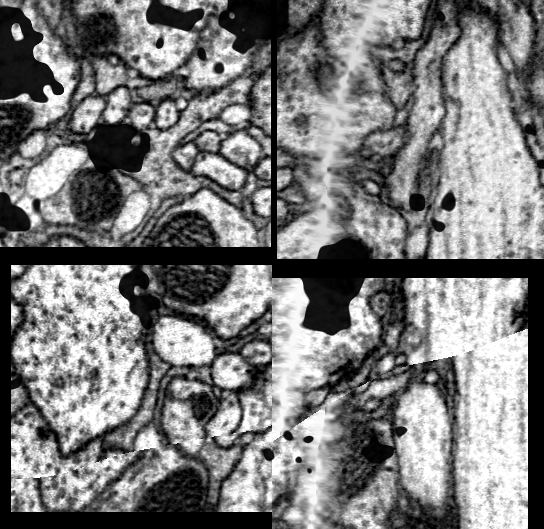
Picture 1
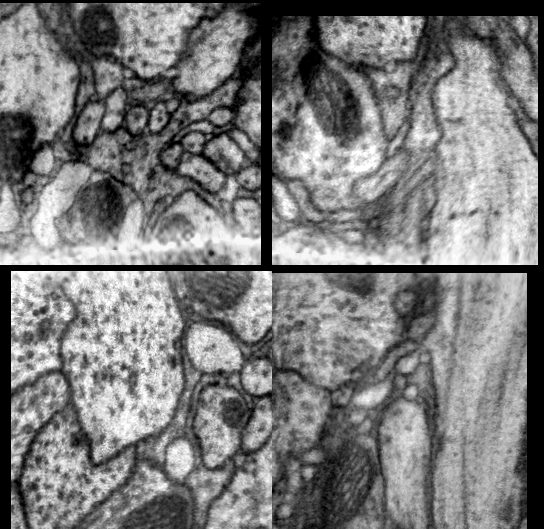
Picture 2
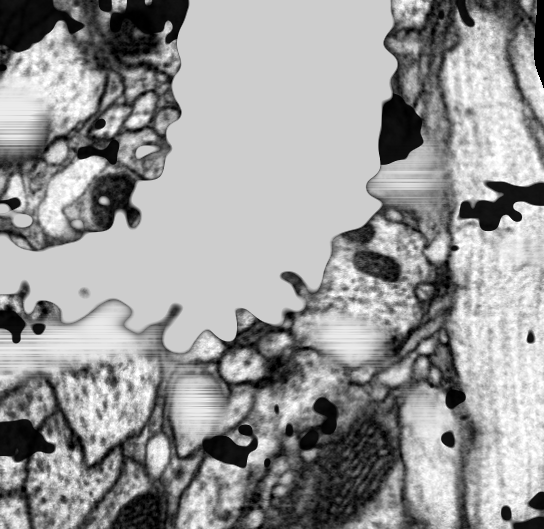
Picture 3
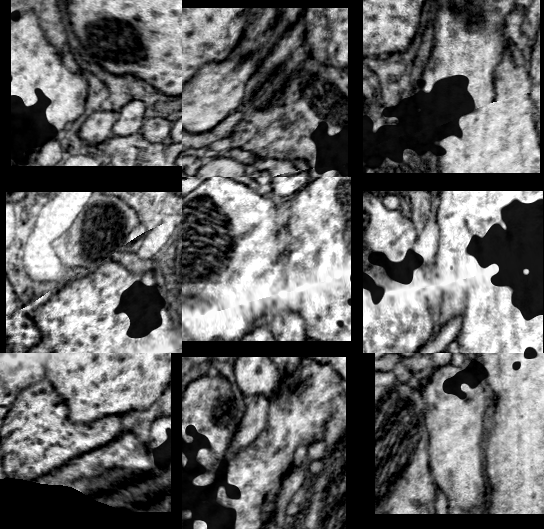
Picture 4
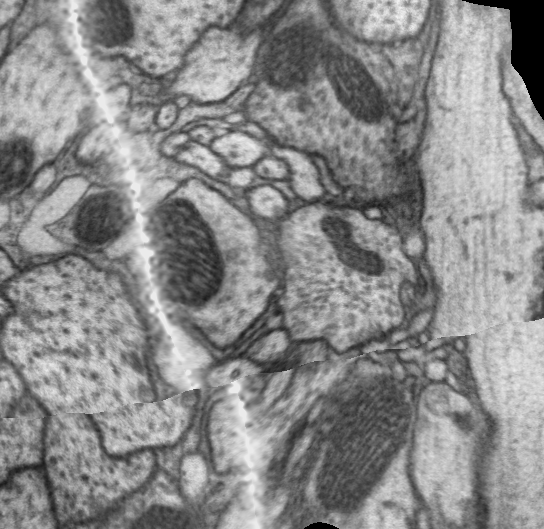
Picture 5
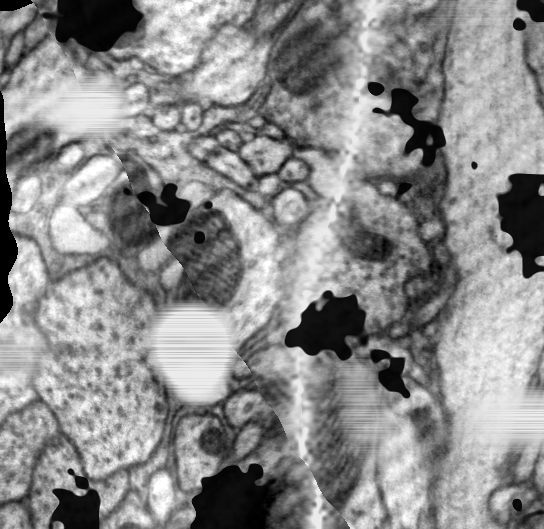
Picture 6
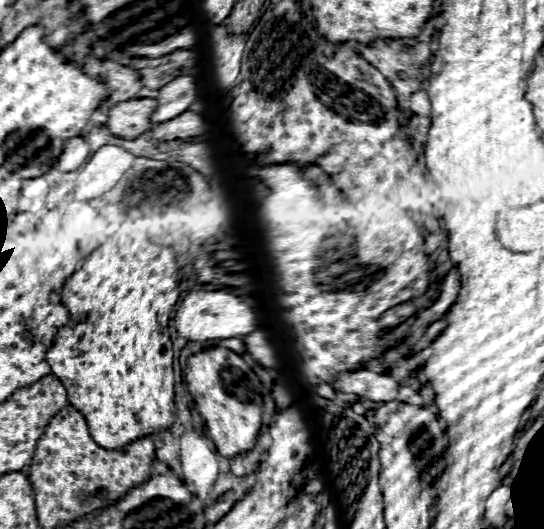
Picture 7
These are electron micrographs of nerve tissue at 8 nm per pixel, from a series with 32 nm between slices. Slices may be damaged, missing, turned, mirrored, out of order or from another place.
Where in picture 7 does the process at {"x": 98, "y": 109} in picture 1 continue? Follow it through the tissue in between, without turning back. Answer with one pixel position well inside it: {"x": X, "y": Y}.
{"x": 129, "y": 120}

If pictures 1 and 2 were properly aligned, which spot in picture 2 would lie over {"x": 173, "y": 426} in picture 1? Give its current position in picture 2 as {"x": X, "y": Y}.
{"x": 206, "y": 434}

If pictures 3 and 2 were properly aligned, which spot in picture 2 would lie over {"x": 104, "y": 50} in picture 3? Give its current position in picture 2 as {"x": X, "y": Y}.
{"x": 73, "y": 43}

